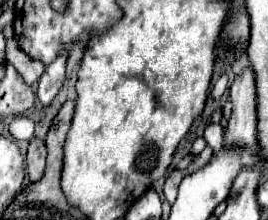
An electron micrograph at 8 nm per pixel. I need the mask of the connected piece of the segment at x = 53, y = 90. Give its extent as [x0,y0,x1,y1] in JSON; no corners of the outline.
[37,54,67,106]

